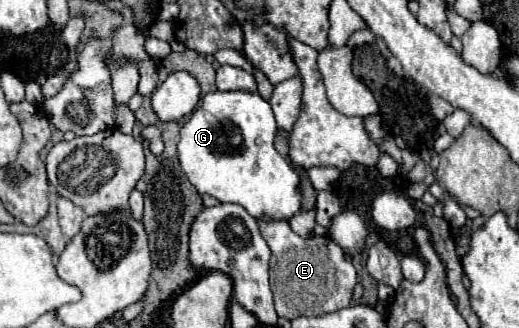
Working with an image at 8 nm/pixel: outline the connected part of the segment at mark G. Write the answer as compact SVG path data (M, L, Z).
M214 91L202 97L202 103L192 111L190 119L180 129L180 167L200 195L208 193L222 203L238 203L256 219L290 219L300 211L300 177L296 175L294 167L276 151L276 135L278 125L270 101L264 99L258 91Z

